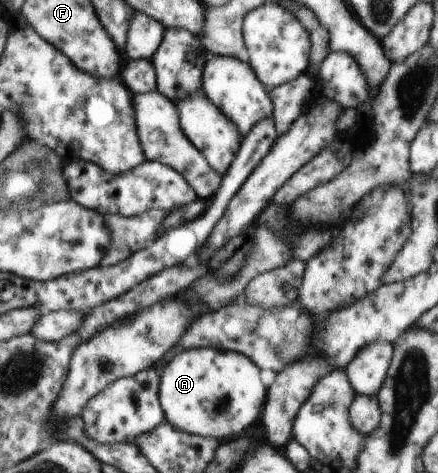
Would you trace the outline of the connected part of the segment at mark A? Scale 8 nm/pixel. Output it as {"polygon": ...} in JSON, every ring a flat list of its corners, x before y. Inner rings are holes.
{"polygon":[[213,348,179,352,159,376,158,398,166,421,179,431,219,442,236,439,257,422,268,390,261,381,260,369,247,356]]}

